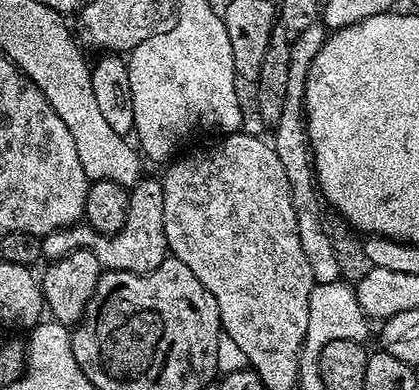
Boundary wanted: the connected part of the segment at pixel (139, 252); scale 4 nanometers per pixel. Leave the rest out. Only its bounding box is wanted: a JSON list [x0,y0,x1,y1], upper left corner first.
[41,176,168,274]

